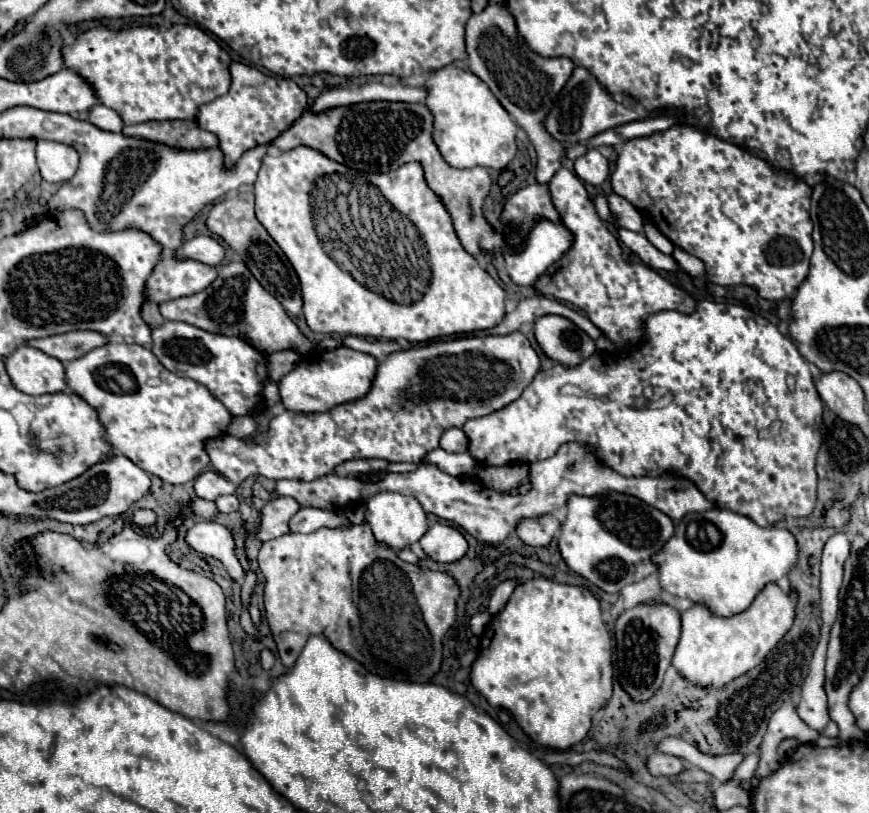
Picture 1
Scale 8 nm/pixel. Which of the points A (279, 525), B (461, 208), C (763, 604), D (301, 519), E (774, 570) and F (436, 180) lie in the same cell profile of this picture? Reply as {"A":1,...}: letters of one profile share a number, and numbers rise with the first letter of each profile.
{"A":1,"B":2,"C":3,"D":4,"E":5,"F":2}

